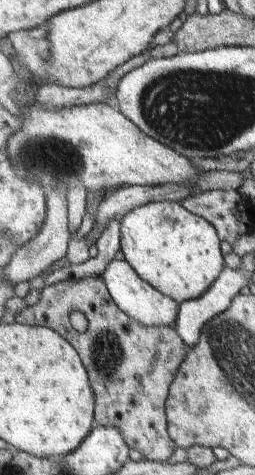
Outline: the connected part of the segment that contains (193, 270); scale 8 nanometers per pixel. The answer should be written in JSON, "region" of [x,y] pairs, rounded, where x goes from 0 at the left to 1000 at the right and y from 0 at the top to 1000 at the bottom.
{"region":[[[600,423],[522,438],[475,465],[475,520],[490,545],[592,602],[694,640],[796,625],[886,564],[871,505],[843,476],[733,442],[702,423]]]}

